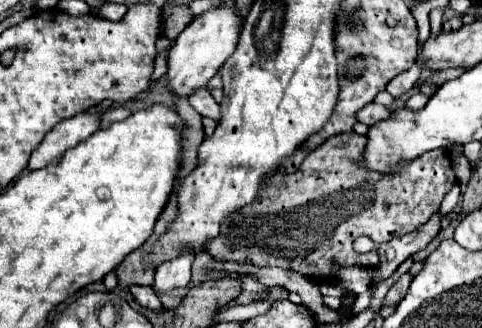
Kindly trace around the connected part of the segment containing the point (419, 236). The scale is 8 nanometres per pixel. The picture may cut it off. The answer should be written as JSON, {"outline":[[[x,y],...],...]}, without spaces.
{"outline":[[[438,210],[436,214],[432,214],[432,220],[428,220],[426,224],[422,224],[416,232],[410,232],[402,238],[390,240],[388,244],[380,244],[378,252],[380,252],[380,264],[374,270],[374,284],[378,284],[380,280],[388,278],[406,258],[410,258],[414,252],[426,248],[430,244],[430,240],[442,230],[442,212]]]}

